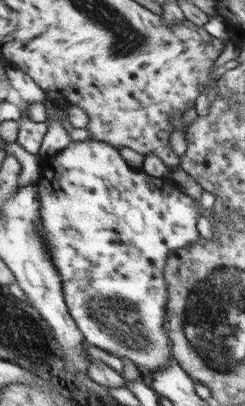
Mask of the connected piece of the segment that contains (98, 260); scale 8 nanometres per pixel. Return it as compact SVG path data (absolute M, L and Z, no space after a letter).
M102 141L72 142L51 155L47 166L54 180L42 176L36 184L41 203L40 234L46 238L50 260L63 282L68 312L89 344L129 358L143 375L162 370L173 356L165 330L166 308L170 305L166 260L178 248L186 248L200 238L196 202L178 192L169 177L151 177L146 171L130 168L116 147Z

